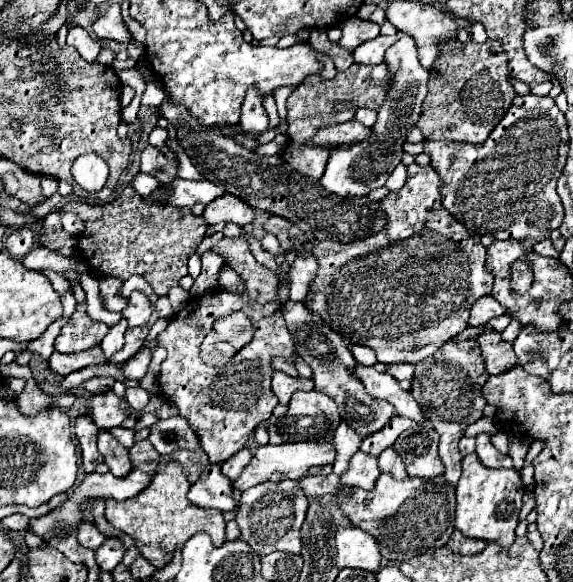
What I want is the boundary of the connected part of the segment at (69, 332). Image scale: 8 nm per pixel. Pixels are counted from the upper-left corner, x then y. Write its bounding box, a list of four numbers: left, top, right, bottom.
[55,303,109,353]

